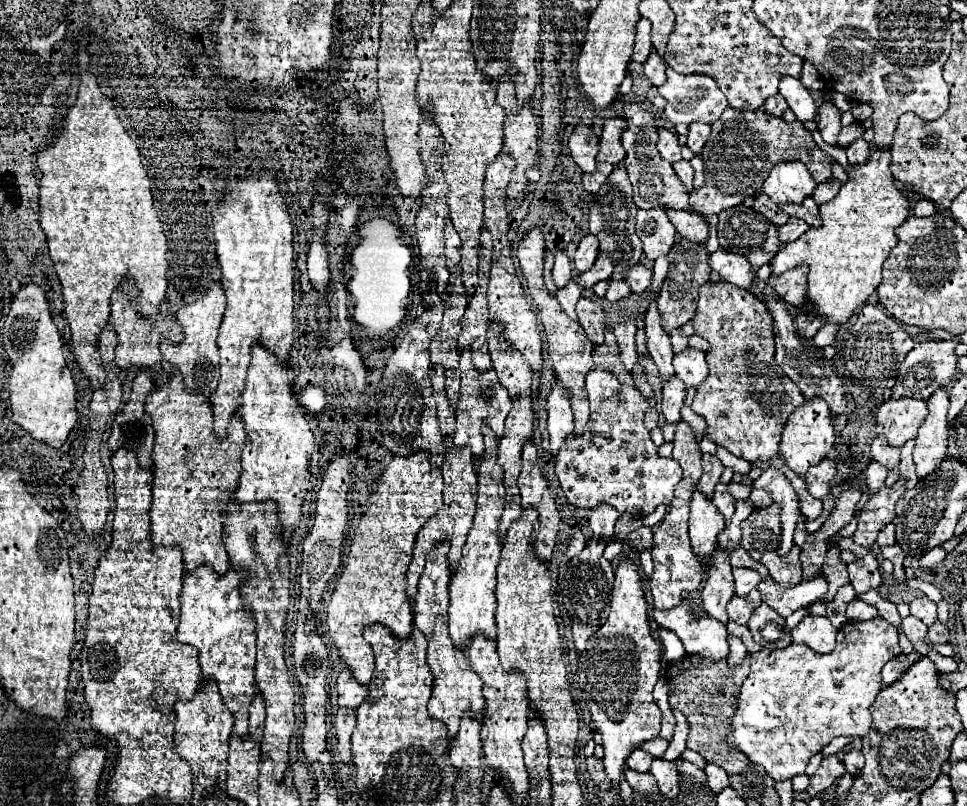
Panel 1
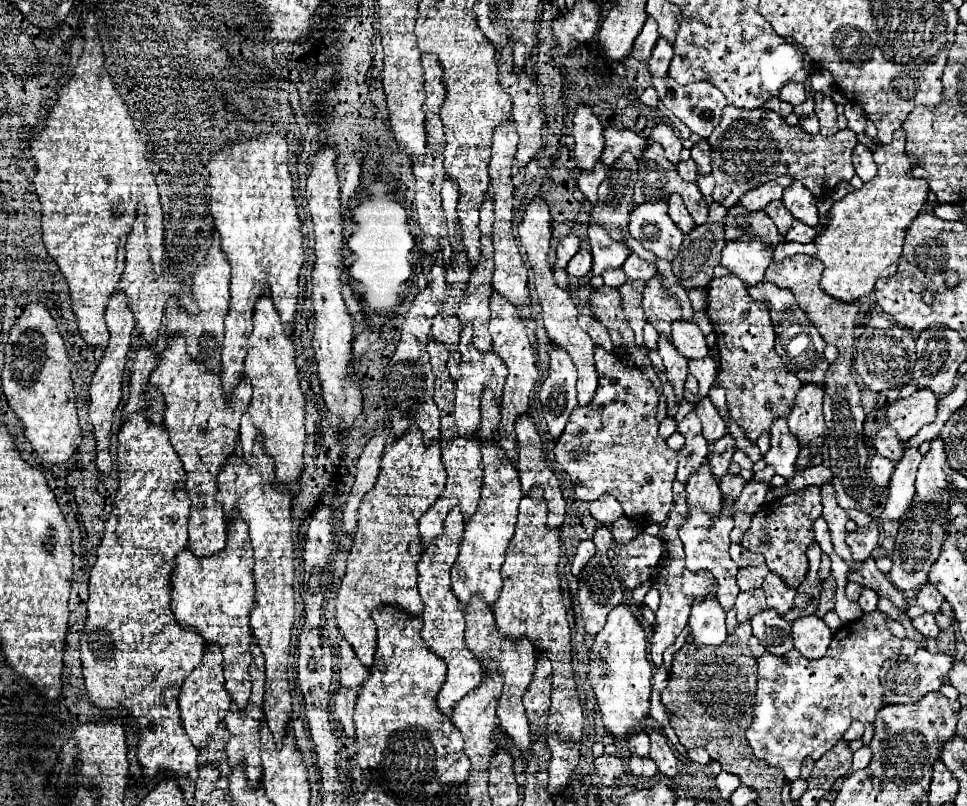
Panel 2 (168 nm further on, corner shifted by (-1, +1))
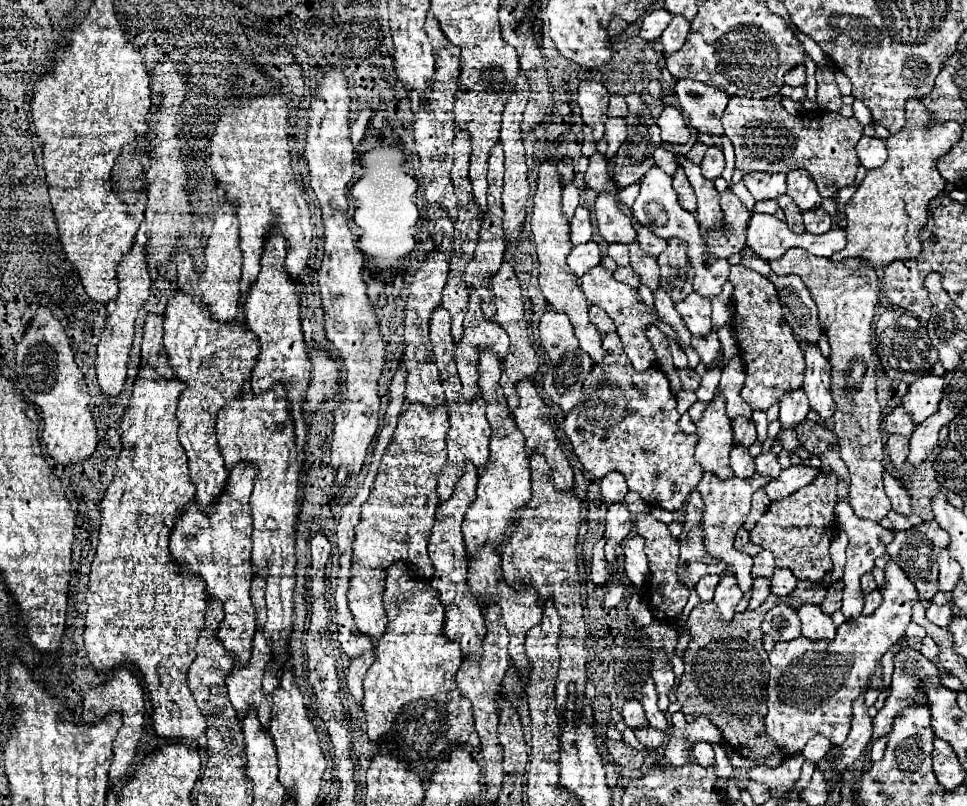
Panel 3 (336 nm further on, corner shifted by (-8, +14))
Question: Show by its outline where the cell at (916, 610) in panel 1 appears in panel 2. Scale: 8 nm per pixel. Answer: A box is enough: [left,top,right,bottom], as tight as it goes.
[916,584,944,614]

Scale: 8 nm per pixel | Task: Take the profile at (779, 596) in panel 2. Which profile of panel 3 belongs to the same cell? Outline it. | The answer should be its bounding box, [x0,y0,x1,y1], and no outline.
[771,569,797,595]

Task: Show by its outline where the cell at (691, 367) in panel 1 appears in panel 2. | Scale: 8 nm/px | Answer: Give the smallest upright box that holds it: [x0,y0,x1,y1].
[672,320,708,358]

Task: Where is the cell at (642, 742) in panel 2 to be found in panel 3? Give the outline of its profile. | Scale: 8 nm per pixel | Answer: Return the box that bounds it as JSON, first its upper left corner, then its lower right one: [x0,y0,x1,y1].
[623,699,647,729]

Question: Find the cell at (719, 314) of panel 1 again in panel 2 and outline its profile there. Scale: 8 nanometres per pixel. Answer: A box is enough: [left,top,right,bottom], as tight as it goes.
[706,274,802,444]

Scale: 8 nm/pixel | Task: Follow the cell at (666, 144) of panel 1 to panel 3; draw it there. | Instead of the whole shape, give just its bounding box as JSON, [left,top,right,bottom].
[657,107,691,143]

